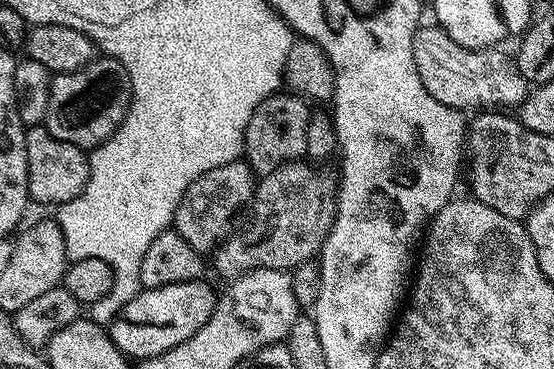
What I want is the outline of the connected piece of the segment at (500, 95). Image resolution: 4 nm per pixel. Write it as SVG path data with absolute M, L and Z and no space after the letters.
M440 27L418 29L413 40L415 67L419 79L423 79L423 87L427 87L427 91L448 109L462 111L493 111L498 107L509 107L505 105L517 107L525 100L531 86L517 69L516 60L501 51L497 47L468 49L455 43L455 39Z

